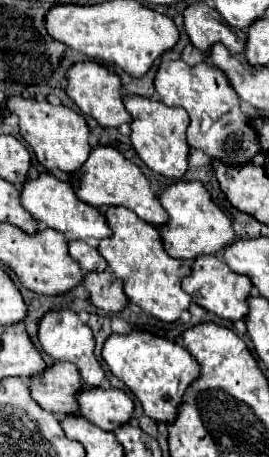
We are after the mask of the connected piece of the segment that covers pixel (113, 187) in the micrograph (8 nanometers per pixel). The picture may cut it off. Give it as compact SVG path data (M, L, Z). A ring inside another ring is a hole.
M94 147L90 151L90 157L86 159L84 167L76 173L76 179L78 179L76 195L84 203L88 203L96 209L122 205L122 207L132 209L140 219L144 219L156 227L168 223L168 213L160 205L158 193L152 191L146 175L140 171L138 165L134 165L130 159L126 159L120 151L116 151L112 147Z

